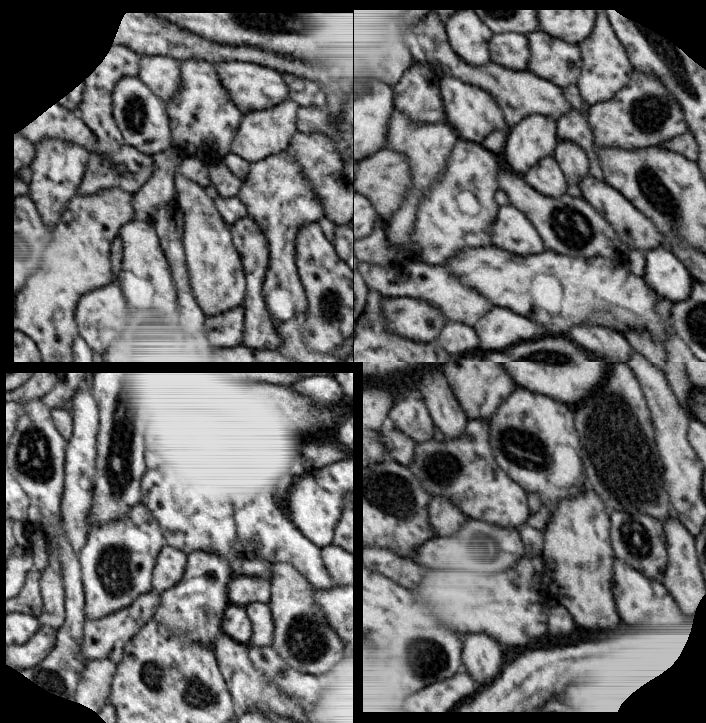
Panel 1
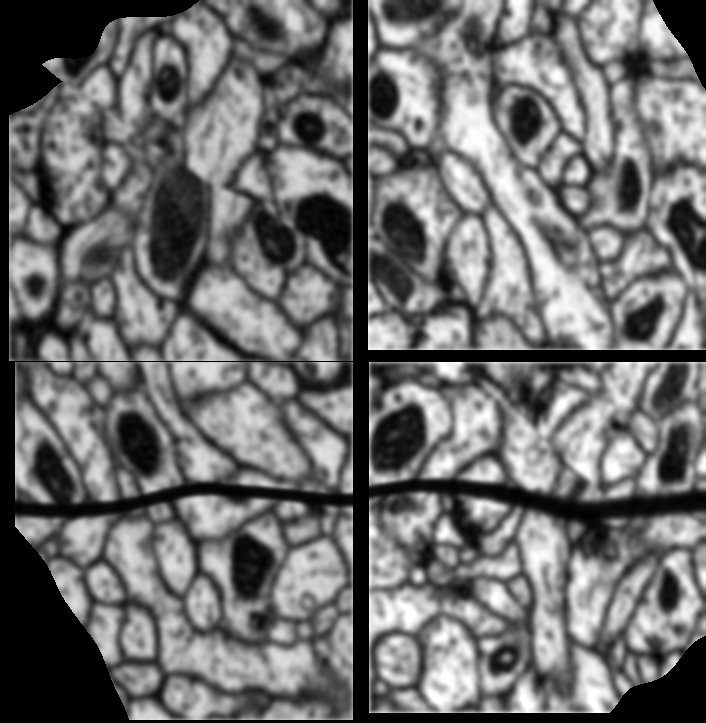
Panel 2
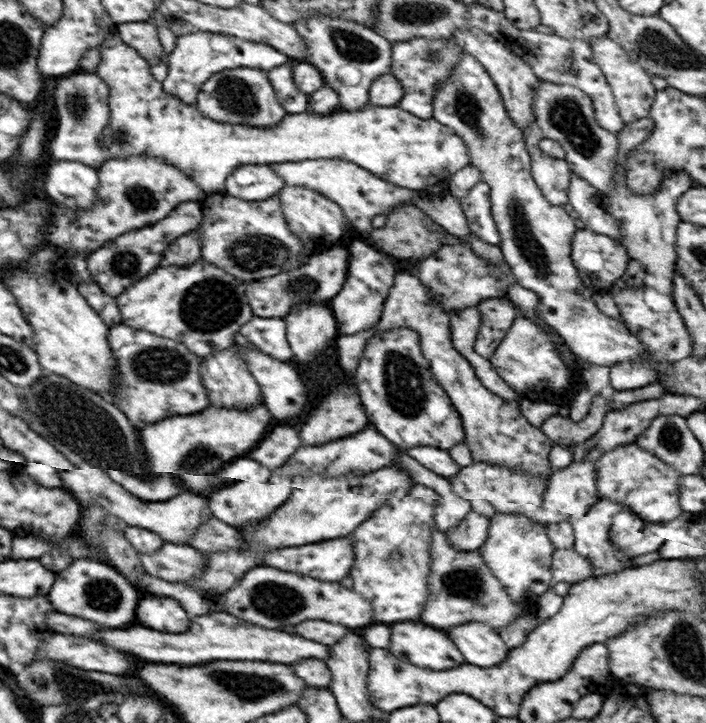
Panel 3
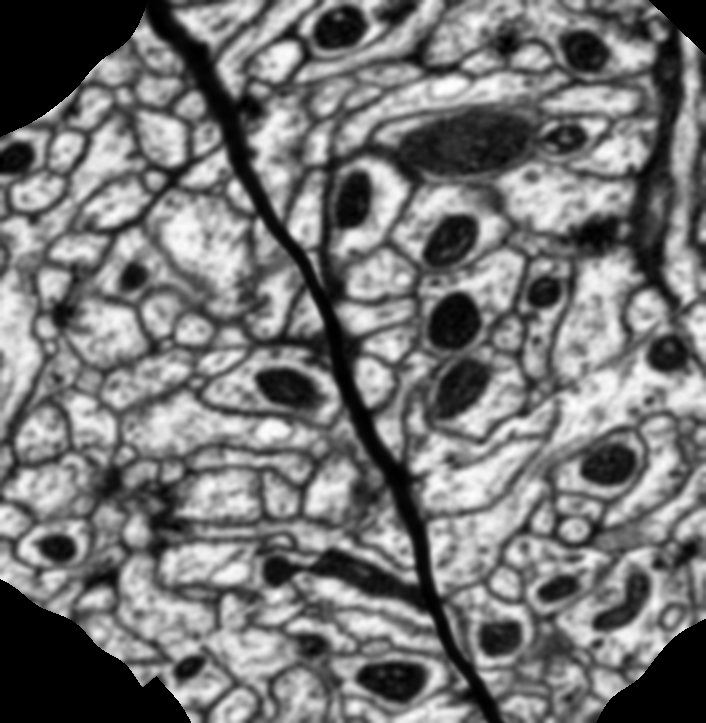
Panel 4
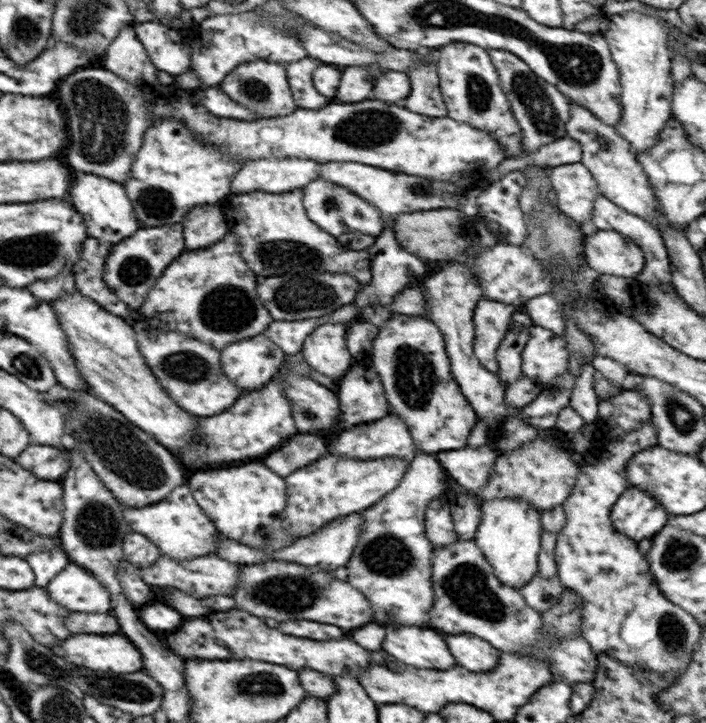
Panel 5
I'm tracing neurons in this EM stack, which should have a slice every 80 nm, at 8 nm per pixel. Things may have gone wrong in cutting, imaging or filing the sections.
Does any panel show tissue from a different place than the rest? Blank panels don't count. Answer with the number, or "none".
none

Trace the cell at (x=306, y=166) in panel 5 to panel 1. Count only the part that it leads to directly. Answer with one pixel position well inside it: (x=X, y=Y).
(x=339, y=563)

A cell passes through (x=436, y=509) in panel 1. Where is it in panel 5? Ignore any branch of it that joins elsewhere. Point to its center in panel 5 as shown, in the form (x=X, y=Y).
(x=204, y=226)

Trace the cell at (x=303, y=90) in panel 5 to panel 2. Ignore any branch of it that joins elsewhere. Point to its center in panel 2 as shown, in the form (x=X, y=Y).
(x=550, y=167)

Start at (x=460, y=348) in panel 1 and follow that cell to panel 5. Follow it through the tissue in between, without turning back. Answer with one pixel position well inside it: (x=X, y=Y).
(x=301, y=450)

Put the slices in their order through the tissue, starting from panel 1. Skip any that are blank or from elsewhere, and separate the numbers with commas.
1, 4, 3, 2, 5

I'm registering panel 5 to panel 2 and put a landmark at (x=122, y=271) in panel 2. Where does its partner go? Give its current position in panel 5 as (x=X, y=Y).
(x=123, y=514)

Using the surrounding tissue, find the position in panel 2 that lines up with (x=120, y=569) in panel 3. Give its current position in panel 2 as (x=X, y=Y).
(x=68, y=287)

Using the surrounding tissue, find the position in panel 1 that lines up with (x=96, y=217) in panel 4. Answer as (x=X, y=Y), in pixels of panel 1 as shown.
(x=453, y=93)

